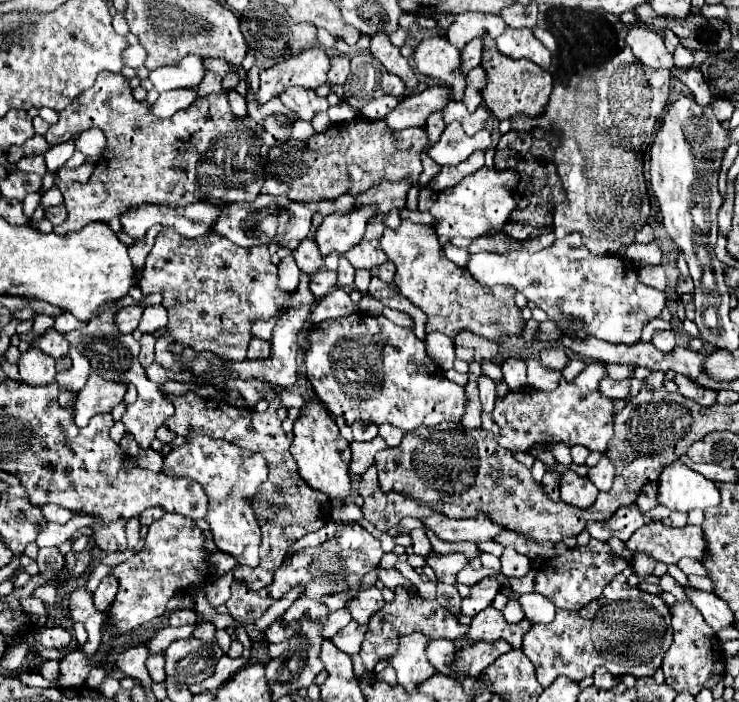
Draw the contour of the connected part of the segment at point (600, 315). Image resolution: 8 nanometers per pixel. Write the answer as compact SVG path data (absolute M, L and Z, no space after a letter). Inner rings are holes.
M571 232L563 238L557 238L549 248L543 248L539 252L523 252L523 250L511 250L507 254L493 254L493 252L477 252L471 256L467 270L473 274L475 280L487 286L495 284L511 284L515 290L525 294L535 306L547 312L549 320L553 320L561 336L567 334L569 338L589 338L595 336L599 340L607 342L639 342L641 330L661 314L661 310L667 304L667 296L661 290L655 290L639 280L637 270L627 268L625 262L617 256L595 256L589 252L589 248L581 242L579 232Z

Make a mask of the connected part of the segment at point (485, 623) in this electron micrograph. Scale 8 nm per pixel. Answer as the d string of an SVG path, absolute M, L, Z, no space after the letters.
M487 606L485 610L481 610L473 618L465 638L471 640L471 642L497 642L497 640L505 640L513 648L521 648L523 634L529 628L531 628L529 622L519 622L519 624L505 622L505 618L503 618L503 614L499 610L495 610L493 606Z

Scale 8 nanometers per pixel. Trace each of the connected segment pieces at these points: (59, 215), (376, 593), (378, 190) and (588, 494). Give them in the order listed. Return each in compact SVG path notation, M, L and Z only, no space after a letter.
M51 206L51 208L45 210L45 218L47 218L53 226L57 226L57 224L61 224L61 222L67 218L67 210L65 210L65 206Z
M371 586L371 588L361 590L355 598L351 598L345 608L351 612L351 616L353 616L355 622L367 624L367 622L369 622L369 616L371 616L373 612L377 612L377 610L383 606L383 602L385 602L385 600L383 600L381 590L375 588L375 586Z
M403 178L403 182L381 182L381 186L373 186L373 190L369 190L367 194L361 196L361 200L357 204L381 204L378 206L377 213L389 212L393 208L401 210L405 206L405 198L407 192L411 188L411 178Z
M569 472L561 480L561 500L577 506L577 508L589 508L597 498L597 488L593 482L585 476L579 476L575 472Z

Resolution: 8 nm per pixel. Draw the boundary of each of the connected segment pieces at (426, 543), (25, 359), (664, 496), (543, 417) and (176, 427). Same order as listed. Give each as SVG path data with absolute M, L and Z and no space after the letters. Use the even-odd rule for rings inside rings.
M419 528L411 530L410 535L413 544L417 546L417 548L413 548L413 553L418 556L427 556L432 550L432 546L424 530Z
M29 348L19 358L19 376L29 386L47 386L55 380L55 360L39 348Z
M681 462L663 468L659 476L657 502L669 510L691 512L695 508L707 510L721 502L715 484Z
M587 364L587 368L571 382L567 380L559 381L559 386L553 392L541 392L535 388L523 388L523 390L509 390L503 398L497 400L493 412L483 412L483 430L489 430L495 434L495 440L511 450L513 454L517 452L527 452L537 444L551 446L555 442L565 442L567 446L587 446L589 450L605 450L607 442L613 438L613 408L609 400L599 392L599 380L603 378L603 368L599 364Z
M187 392L183 396L171 396L171 402L175 406L175 414L167 420L167 428L173 430L177 436L195 438L199 434L205 434L205 436L221 438L221 440L227 440L241 448L247 448L251 452L259 452L267 460L269 478L267 478L267 482L263 482L263 486L259 488L257 500L253 502L255 518L257 518L257 508L259 510L263 508L263 520L259 520L261 562L257 568L237 566L233 570L233 574L237 580L243 580L253 590L259 590L259 588L271 584L273 574L281 566L283 554L289 550L289 546L293 546L305 534L319 530L325 524L325 510L329 508L327 496L321 494L319 490L311 490L311 486L307 486L307 482L303 482L303 478L299 478L297 464L289 452L291 440L285 436L285 432L281 428L281 420L277 418L277 408L281 406L279 396L275 398L275 402L269 404L269 410L265 414L257 414L251 408L233 408L233 406L213 400L213 398L201 398L195 392ZM265 506L277 506L277 508L271 512Z

